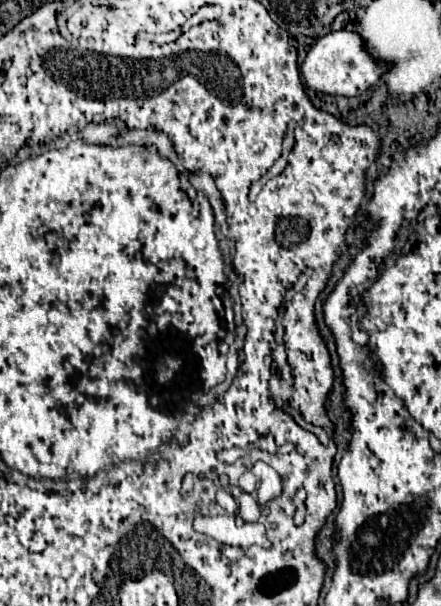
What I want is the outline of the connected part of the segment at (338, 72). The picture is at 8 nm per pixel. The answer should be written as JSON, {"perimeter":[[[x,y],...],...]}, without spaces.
{"perimeter":[[[330,32],[322,36],[312,50],[308,52],[304,64],[302,64],[302,74],[304,80],[310,88],[326,92],[326,94],[342,94],[342,96],[358,96],[372,88],[378,78],[386,72],[384,64],[378,64],[372,60],[372,56],[366,52],[362,38],[356,32]]]}

